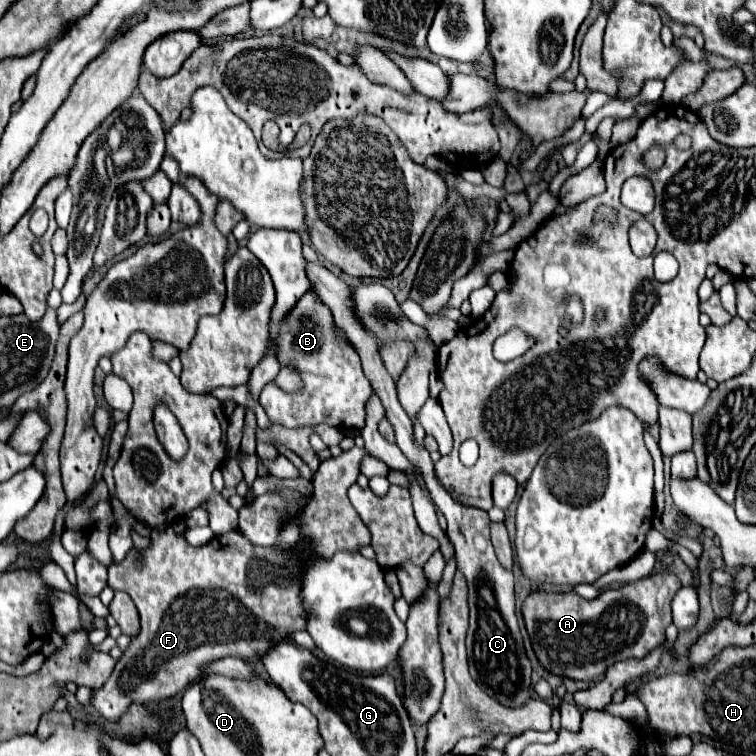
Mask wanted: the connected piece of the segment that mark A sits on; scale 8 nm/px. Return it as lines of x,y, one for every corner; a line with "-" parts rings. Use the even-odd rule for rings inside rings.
657,573
657,575
643,577
639,581
627,583
619,589
607,589
593,601
585,601
573,593
539,591
535,595
529,595
523,601
521,613
523,613
525,629
529,633
533,651
543,669
547,669
551,675
557,675
557,677
591,681
595,677
601,677
611,665
625,661
629,657
643,659
655,647
665,643
665,627
671,625
671,599
679,591
679,587
681,583
673,573

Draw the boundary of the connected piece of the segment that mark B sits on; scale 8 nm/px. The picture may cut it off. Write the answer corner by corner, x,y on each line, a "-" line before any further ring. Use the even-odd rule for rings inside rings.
307,291
297,301
293,311
289,311
289,315
281,321
275,357
279,359
281,367
297,367
303,387
301,391
291,393
279,389
275,383
267,383
263,387
261,407
273,423
285,427
329,423
339,431
365,427
365,409
371,395
369,381
363,375
361,361
353,345
333,335
333,315
319,295
315,295
315,291

